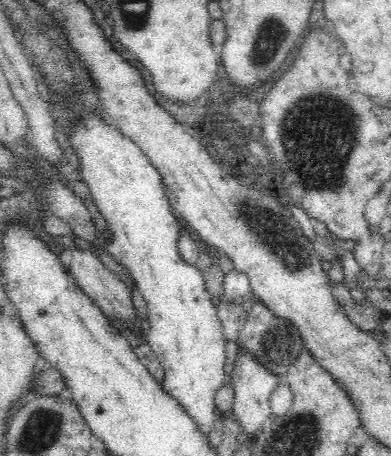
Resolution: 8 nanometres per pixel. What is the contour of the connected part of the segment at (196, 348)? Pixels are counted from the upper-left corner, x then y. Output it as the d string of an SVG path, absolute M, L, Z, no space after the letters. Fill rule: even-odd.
M84 113L84 119L76 120L73 123L71 130L67 133L68 141L72 146L72 149L78 156L78 163L80 168L80 175L87 184L90 190L90 195L100 212L100 215L107 221L108 228L112 231L112 241L106 247L108 254L110 254L119 263L125 266L125 269L129 272L140 294L144 296L144 301L147 305L146 321L148 321L149 329L144 341L148 342L150 349L156 354L159 362L164 368L164 379L161 382L162 389L171 395L180 405L188 412L188 415L194 419L198 430L202 434L208 436L211 431L211 427L215 422L215 395L216 392L222 387L224 377L226 377L226 371L224 370L224 344L225 339L223 336L222 322L218 318L217 307L212 304L212 297L206 290L206 282L204 282L203 271L198 269L195 265L186 263L179 253L179 237L181 233L181 227L178 225L177 217L172 213L171 205L167 195L165 194L164 184L161 180L159 171L152 165L152 162L144 155L144 152L134 143L130 138L127 138L122 132L112 123L110 120L99 117L99 115L91 115L91 113Z

